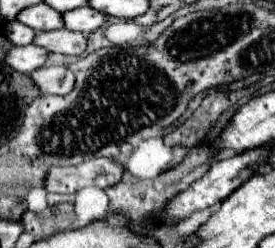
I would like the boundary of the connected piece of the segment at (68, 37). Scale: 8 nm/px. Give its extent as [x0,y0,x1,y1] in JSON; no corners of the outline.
[34,28,88,56]

